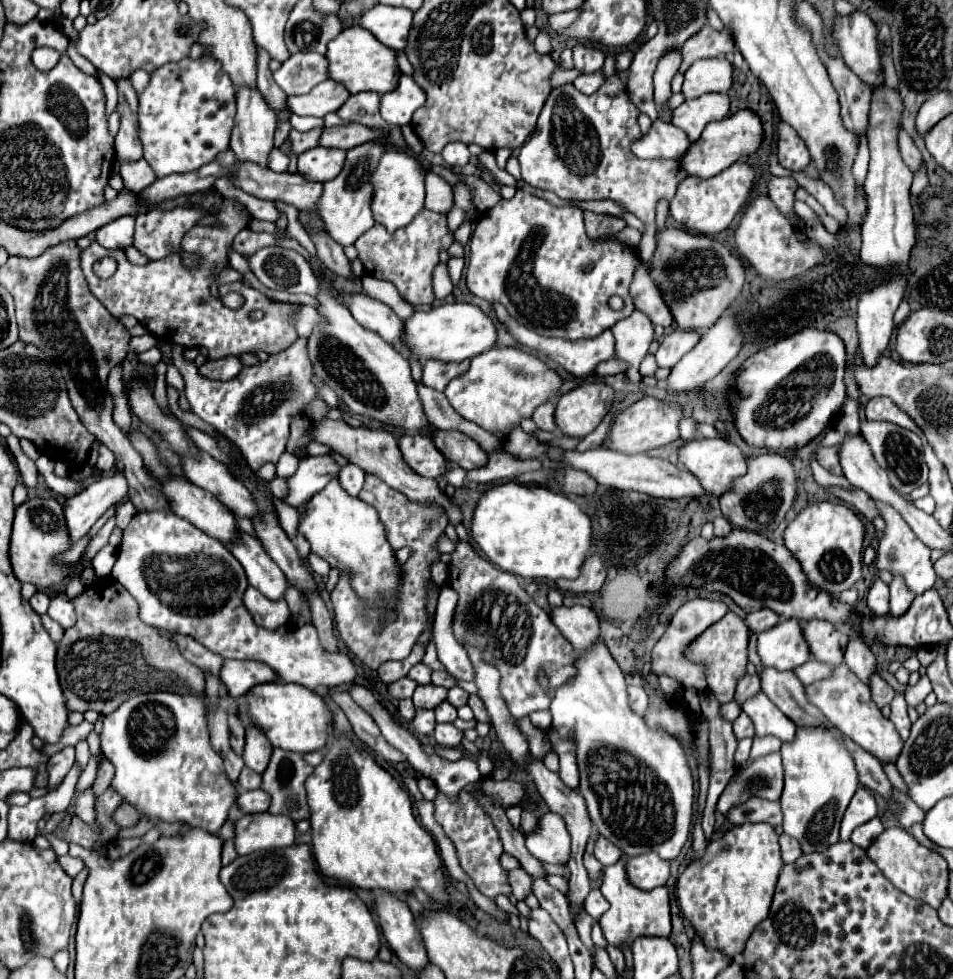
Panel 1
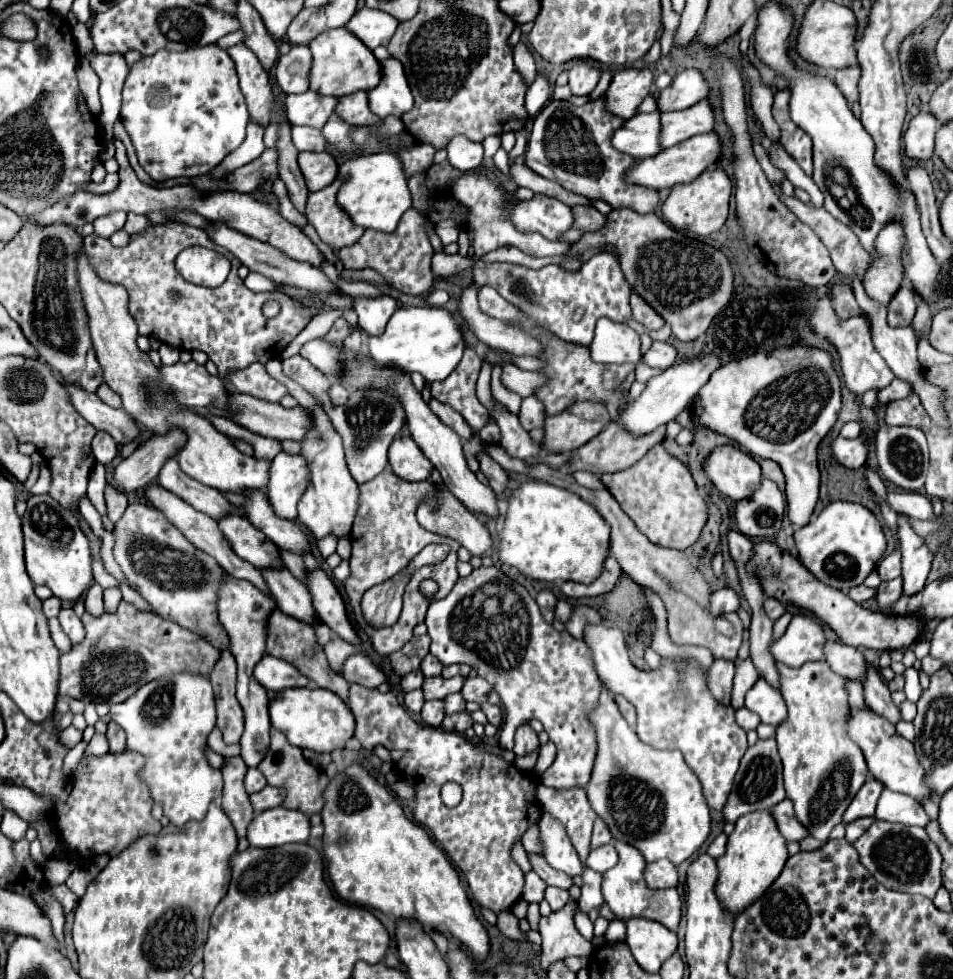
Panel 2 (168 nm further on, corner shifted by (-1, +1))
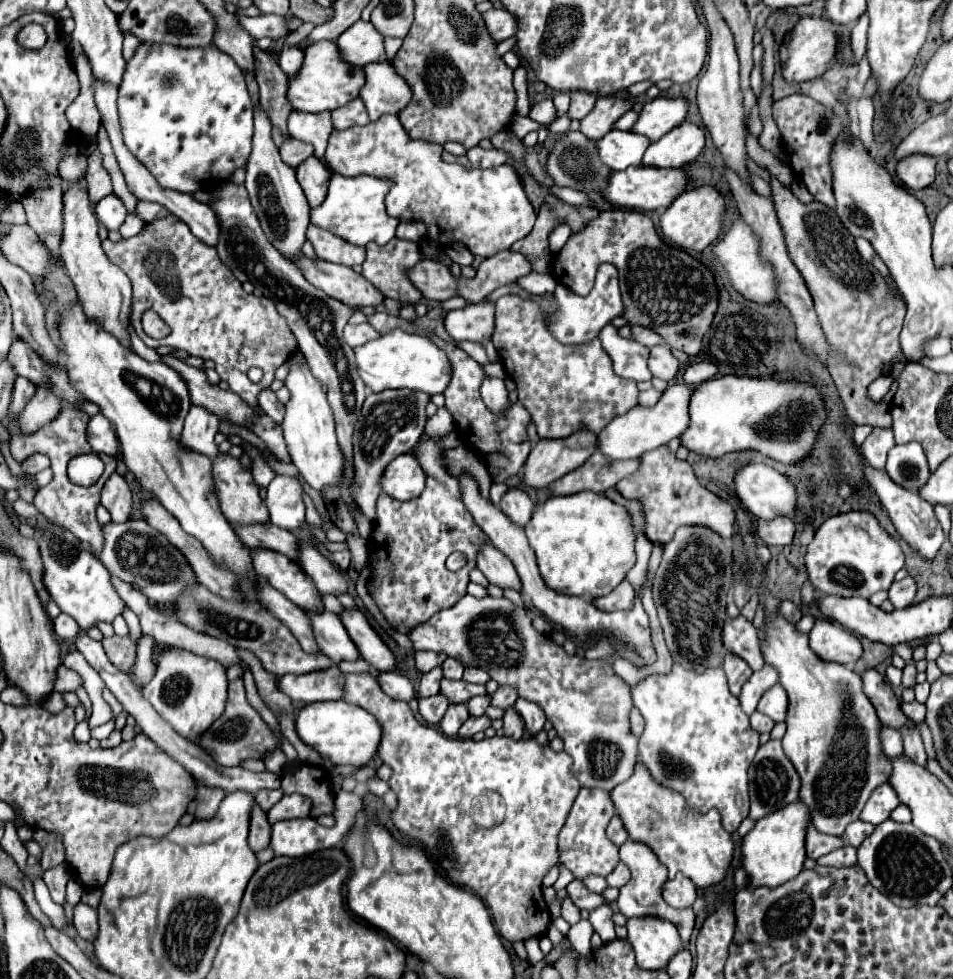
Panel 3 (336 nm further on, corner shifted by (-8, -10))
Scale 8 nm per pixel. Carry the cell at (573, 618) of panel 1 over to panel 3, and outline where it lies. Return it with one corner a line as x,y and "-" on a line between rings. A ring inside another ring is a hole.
673,665
671,673
647,675
631,687
633,707
637,707
645,719
645,731
639,737
639,759
651,771
653,779
661,785
681,793
687,805
697,811
709,811
717,807
721,813
723,829
733,833
739,823
749,815
749,789
747,769
759,749
759,733
751,729
749,717
741,711
737,697
729,693
725,671
721,667
693,673
681,665

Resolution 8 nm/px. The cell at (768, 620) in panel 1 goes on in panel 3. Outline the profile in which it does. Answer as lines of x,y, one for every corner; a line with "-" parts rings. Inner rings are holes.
781,601
781,605
779,605
779,613
781,613
789,623
797,623
797,621
803,617
801,609
799,609
797,605
793,605
791,601

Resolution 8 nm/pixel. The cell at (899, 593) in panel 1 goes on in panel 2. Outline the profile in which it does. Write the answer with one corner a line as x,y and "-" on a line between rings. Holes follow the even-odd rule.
898,514
898,538
902,552
904,594
916,594
916,590
924,588
924,582
932,568
934,554
930,552
924,538
912,530
904,514

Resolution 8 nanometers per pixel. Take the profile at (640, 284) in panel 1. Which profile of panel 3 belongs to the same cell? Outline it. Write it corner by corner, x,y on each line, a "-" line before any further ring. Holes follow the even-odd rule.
633,325
631,331
633,331
633,339
643,343
645,347
653,347
653,345
661,343
661,337
657,333
653,333
653,329
643,329
643,325

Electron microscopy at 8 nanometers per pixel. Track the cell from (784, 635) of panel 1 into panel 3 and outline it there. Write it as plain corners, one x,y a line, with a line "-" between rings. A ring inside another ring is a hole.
825,619
815,621
809,633
809,647
823,661
833,661
841,665
855,663
861,655
861,643
851,633

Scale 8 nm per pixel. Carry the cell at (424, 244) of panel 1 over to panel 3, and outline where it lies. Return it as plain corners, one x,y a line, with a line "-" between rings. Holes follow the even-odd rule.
393,239
389,241
389,245
377,245
374,242
367,244
367,259
363,261
363,271
361,275
367,281
373,281
373,285
377,285
377,289
381,289
381,293
385,293
385,297
395,299
399,303
419,303
419,299
423,297
421,291
409,281
407,269
415,267
421,261
421,249
417,243
407,241
407,239

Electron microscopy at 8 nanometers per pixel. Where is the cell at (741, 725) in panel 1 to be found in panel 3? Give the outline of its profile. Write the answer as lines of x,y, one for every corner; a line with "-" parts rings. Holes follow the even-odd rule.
755,711
755,713
751,715
751,725
753,725
753,729
755,729
757,733
769,733
775,723
773,723
769,717
765,717
763,713
757,713
757,711

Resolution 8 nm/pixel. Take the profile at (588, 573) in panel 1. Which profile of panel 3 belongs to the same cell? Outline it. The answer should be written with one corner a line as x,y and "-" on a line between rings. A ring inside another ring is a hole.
623,579
621,585
617,585
617,589
613,589
611,593
593,599
593,605
597,605
597,609
601,611
617,611
617,609
629,609
633,603
633,585

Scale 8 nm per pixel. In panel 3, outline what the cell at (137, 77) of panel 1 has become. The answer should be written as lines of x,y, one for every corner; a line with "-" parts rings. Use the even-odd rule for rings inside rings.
125,35
125,41
123,41
123,57
125,57
125,61
129,61
133,57
133,53
137,51
137,45
141,45
141,41
137,41
137,37

